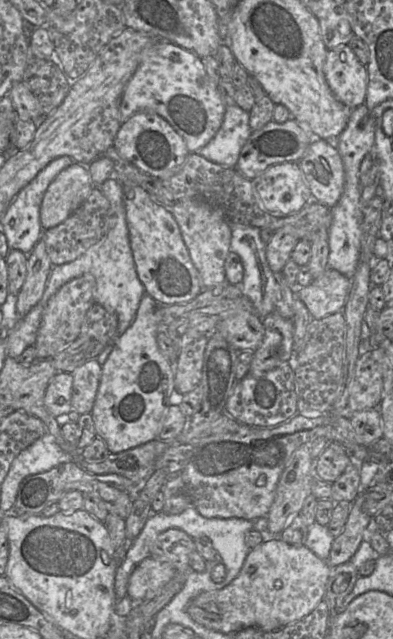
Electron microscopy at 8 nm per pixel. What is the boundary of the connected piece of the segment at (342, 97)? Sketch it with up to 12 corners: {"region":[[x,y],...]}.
{"region":[[353,50],[327,51],[323,67],[334,96],[364,104],[368,72]]}

